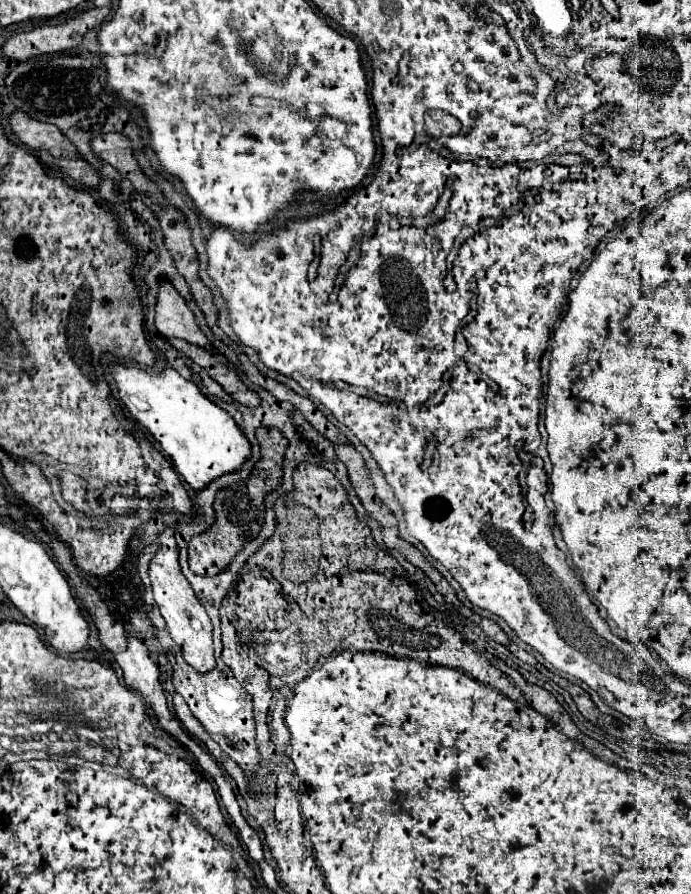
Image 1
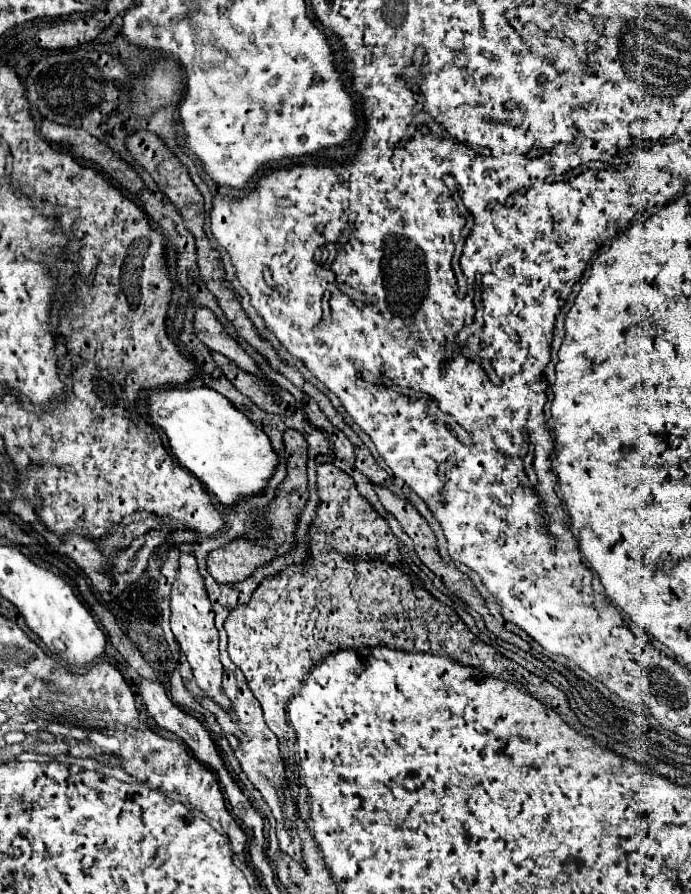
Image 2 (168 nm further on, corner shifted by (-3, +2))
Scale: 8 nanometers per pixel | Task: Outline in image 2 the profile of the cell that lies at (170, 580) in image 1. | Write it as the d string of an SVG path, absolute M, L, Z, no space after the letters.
M185 553L179 557L179 567L177 567L177 579L171 589L171 631L181 645L181 651L187 655L187 661L193 669L197 685L221 707L229 709L229 699L221 693L221 675L223 675L223 665L219 661L219 649L217 649L217 629L213 621L213 609L205 591L203 577L197 571L197 561L193 555Z

